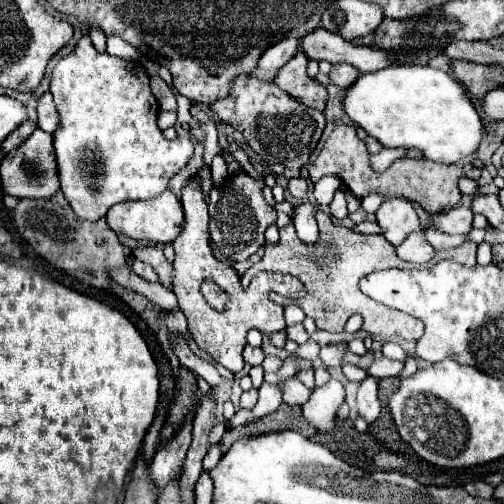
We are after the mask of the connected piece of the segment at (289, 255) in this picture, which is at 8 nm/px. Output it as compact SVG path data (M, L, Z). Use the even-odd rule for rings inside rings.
M321 210L317 212L317 224L319 224L319 238L313 244L301 242L293 224L281 228L279 242L265 244L265 256L241 276L241 286L247 288L251 278L261 270L291 274L291 276L297 276L307 288L307 296L297 300L297 306L315 320L317 328L327 330L327 332L341 332L349 316L359 312L365 318L363 330L369 334L377 334L385 340L389 338L419 340L425 330L425 324L421 320L405 312L385 308L383 304L367 298L359 290L359 280L363 276L377 272L377 270L385 270L385 268L411 268L411 264L395 256L395 248L385 240L385 236L367 236L351 228L333 224L333 220Z

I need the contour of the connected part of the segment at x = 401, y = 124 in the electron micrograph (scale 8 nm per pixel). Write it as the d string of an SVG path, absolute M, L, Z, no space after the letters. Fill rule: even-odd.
M389 66L377 72L367 72L345 90L341 96L345 114L361 126L369 136L377 138L387 148L419 148L425 158L443 164L455 164L465 156L473 154L479 148L483 138L483 124L463 86L443 70L435 70L431 66Z

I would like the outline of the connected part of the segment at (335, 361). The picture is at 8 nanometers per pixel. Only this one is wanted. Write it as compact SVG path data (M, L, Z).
M333 342L333 344L323 346L323 364L325 366L339 366L345 352L347 352L347 342Z

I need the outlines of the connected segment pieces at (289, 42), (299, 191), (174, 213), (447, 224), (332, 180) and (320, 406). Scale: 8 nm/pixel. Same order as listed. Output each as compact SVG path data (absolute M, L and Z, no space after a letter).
M285 38L285 40L269 46L269 50L265 50L265 54L261 54L261 62L257 66L263 70L277 72L281 66L285 66L285 62L289 62L293 58L297 48L299 48L297 38Z
M291 178L289 180L289 192L291 192L291 196L295 196L295 198L305 198L305 194L307 194L307 182L305 182L305 178Z
M165 190L161 196L153 198L153 200L137 200L137 202L121 202L117 206L113 206L107 214L107 224L119 232L125 234L129 238L145 238L157 244L171 244L173 238L177 238L177 234L181 232L183 226L183 210L181 210L181 202L177 200L177 196L171 190Z
M451 208L449 212L429 214L429 224L445 234L467 234L471 230L471 208Z
M325 176L319 182L315 182L313 194L315 194L317 202L319 204L329 204L333 194L335 194L335 190L339 190L339 184L341 184L341 180L335 178L335 176Z
M329 380L325 386L315 388L311 398L303 404L303 418L313 424L313 428L317 428L317 432L331 432L335 428L335 418L337 418L337 410L345 400L345 388L343 382L339 380Z

